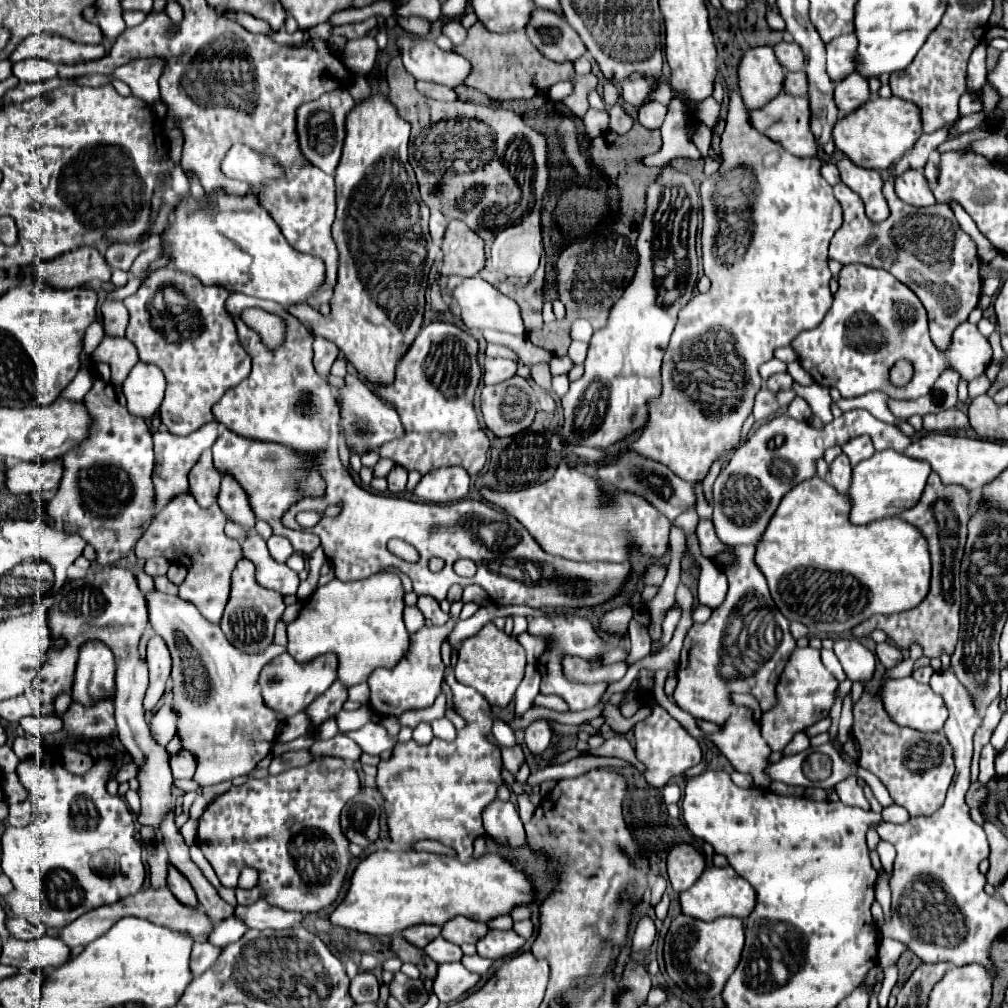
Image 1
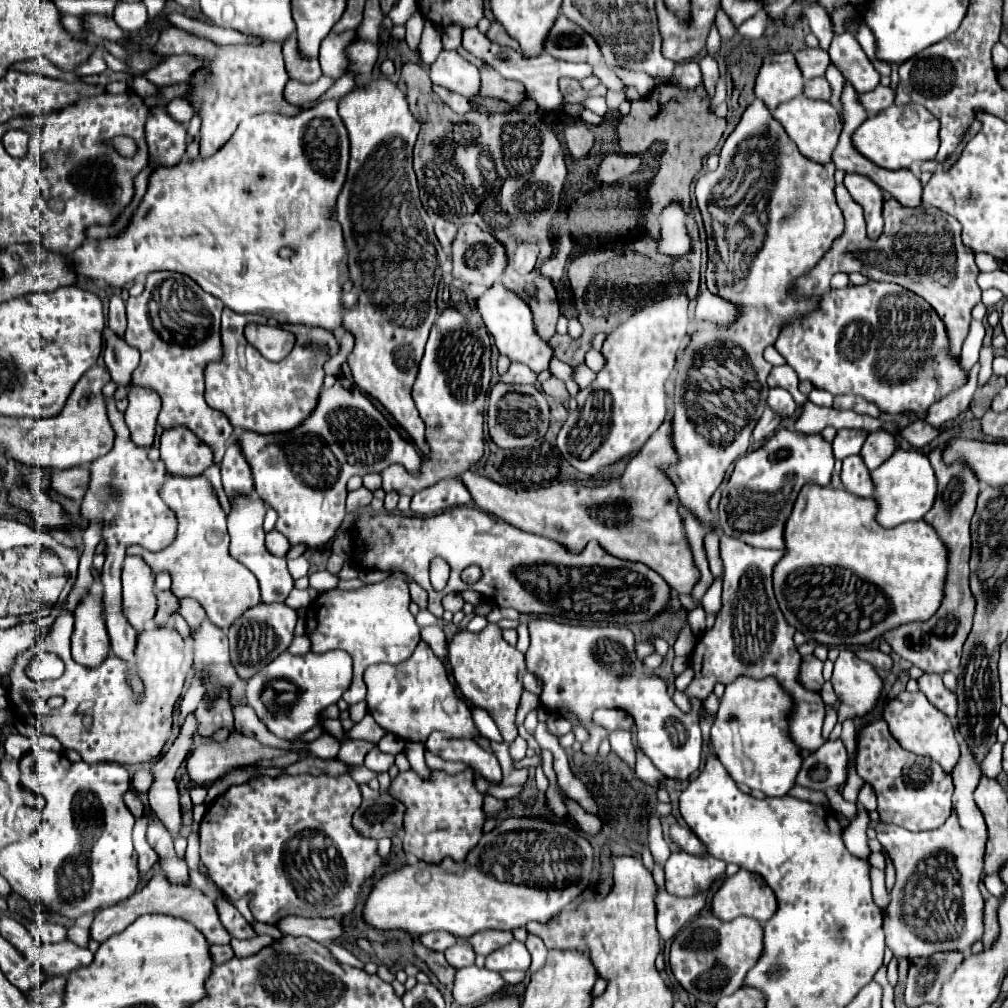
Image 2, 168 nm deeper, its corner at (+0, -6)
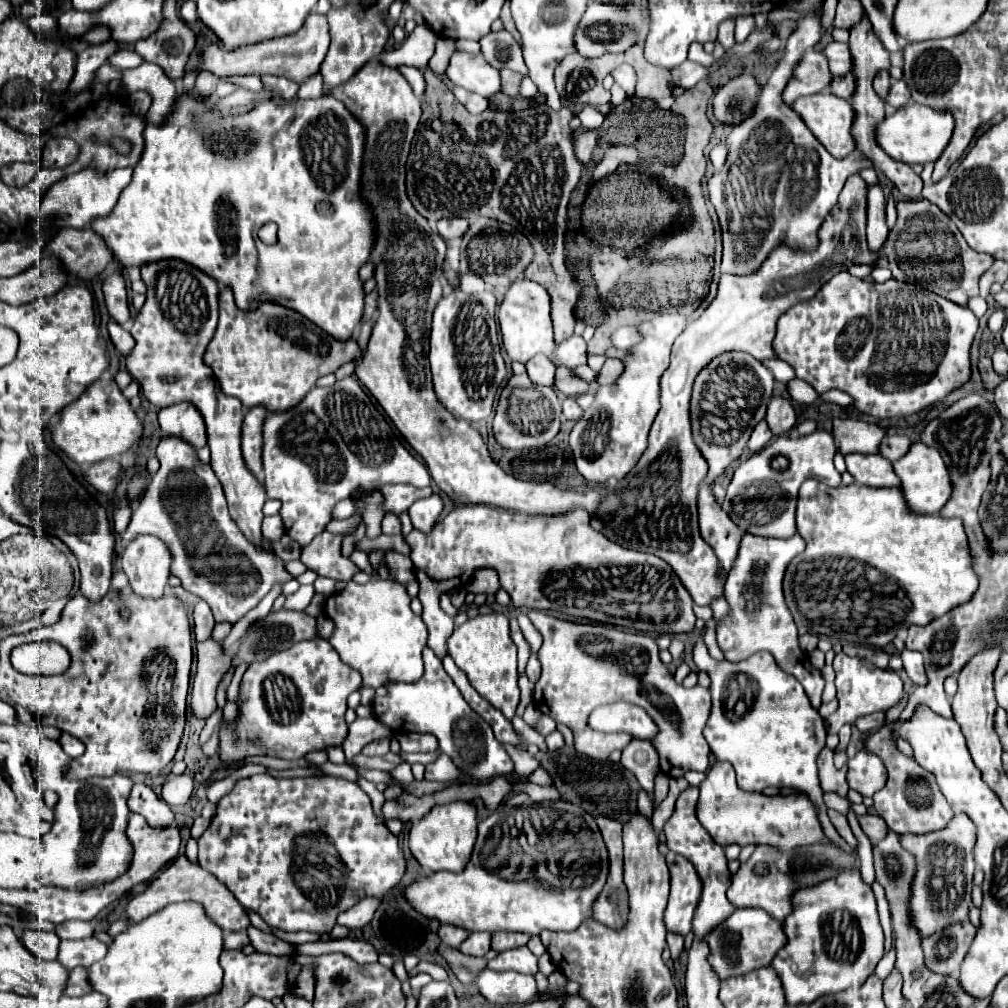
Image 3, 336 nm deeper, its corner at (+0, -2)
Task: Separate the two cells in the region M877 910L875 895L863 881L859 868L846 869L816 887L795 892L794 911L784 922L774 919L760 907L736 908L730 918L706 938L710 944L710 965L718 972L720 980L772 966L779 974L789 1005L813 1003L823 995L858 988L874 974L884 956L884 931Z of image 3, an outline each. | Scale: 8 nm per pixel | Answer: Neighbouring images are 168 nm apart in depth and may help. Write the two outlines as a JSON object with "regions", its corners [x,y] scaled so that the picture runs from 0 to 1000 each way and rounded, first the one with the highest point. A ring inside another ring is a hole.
{"regions":[[[[851,860],[833,864],[828,871],[788,886],[788,904],[778,913],[781,938],[765,954],[776,973],[783,997],[803,996],[816,987],[851,980],[867,966],[877,948],[877,924],[870,903],[868,888],[856,874]]],[[[754,900],[730,901],[724,911],[710,920],[700,931],[704,937],[704,957],[712,964],[714,972],[743,963],[765,958],[774,941],[781,938],[778,915],[765,910]]]]}

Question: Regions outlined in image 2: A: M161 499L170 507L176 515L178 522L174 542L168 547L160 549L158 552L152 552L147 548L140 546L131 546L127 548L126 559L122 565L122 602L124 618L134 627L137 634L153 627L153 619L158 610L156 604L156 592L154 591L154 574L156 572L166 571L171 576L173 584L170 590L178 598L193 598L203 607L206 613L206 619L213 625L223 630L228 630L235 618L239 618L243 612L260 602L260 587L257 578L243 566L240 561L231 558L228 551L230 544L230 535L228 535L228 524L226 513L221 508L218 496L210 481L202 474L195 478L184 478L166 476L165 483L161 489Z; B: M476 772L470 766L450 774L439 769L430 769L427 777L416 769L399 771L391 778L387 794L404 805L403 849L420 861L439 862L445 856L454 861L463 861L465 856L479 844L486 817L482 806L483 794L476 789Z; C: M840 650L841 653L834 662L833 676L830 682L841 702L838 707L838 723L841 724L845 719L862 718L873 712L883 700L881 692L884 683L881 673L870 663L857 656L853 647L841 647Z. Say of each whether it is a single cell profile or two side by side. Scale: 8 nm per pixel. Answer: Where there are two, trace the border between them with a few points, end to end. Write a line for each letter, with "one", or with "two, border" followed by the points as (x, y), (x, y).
A: two, border (126, 556), (135, 555), (139, 557), (154, 573)
B: one
C: one

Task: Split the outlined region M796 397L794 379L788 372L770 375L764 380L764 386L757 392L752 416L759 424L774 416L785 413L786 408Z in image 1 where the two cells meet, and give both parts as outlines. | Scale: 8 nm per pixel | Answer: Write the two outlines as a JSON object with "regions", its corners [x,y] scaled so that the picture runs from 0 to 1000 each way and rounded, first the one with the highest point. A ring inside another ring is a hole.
{"regions":[[[[782,369],[771,370],[764,372],[761,377],[758,377],[758,383],[765,389],[782,388],[789,384],[788,376],[782,372]]],[[[757,383],[751,389],[748,399],[746,413],[749,420],[753,421],[774,412],[774,410],[779,410],[780,405],[788,397],[788,394],[790,394],[789,384],[782,388],[772,388],[772,390],[769,390],[760,386],[760,383]]]]}

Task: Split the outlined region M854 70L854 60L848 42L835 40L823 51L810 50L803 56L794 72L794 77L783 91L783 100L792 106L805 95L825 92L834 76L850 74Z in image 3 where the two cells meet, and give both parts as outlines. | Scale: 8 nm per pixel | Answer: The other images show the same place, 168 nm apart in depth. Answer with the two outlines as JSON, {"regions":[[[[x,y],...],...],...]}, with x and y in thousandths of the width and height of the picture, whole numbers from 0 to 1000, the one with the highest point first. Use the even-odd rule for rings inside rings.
{"regions":[[[[826,40],[815,52],[820,56],[822,67],[826,71],[826,75],[843,73],[847,69],[847,60],[841,42]]],[[[804,50],[797,56],[788,71],[788,76],[777,90],[777,99],[786,105],[791,98],[799,94],[818,91],[826,81],[820,56],[815,51]]]]}

